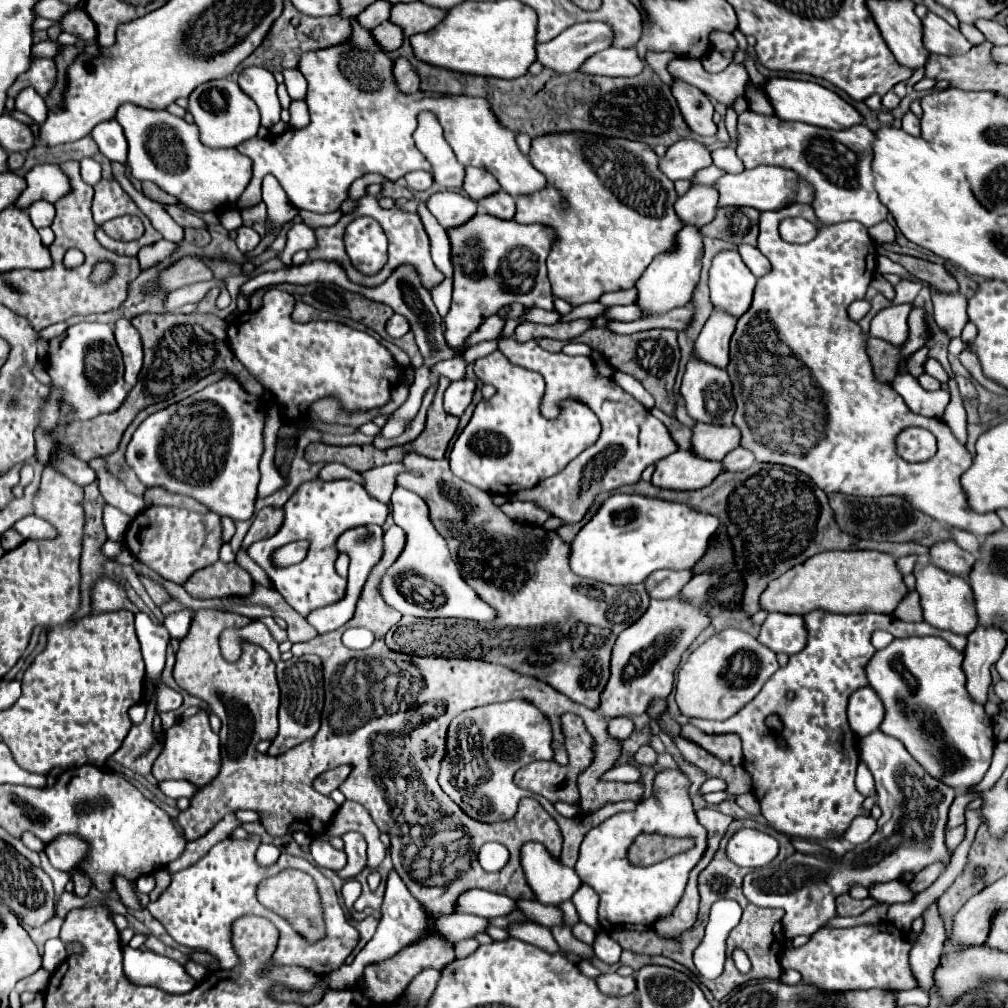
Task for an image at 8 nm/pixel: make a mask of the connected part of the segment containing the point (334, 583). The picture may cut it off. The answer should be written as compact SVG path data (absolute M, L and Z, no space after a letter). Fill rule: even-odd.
M310 480L300 484L300 488L292 494L290 502L284 506L284 512L286 512L286 518L282 528L278 530L278 536L258 540L248 548L248 556L270 576L270 580L274 582L274 588L288 600L288 604L294 610L298 610L302 616L308 616L312 610L334 604L342 600L346 594L346 580L340 578L334 568L334 562L338 558L338 552L336 552L338 536L356 526L384 524L388 516L388 506L372 498L358 482ZM294 540L310 542L310 552L306 560L286 568L276 566L272 562L274 550Z

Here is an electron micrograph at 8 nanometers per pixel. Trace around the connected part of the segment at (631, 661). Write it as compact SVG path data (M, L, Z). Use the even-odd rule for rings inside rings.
M680 596L668 600L650 600L648 610L638 622L626 628L612 650L612 674L606 684L600 712L606 718L612 716L640 716L646 712L650 700L666 698L674 688L674 672L680 664L684 650L706 630L710 618L700 606L694 606Z

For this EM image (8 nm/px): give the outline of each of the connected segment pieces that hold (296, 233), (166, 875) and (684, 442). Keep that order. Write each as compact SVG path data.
M294 224L288 230L288 242L286 248L280 254L280 260L284 262L284 266L292 266L292 254L298 250L312 250L316 246L316 234L312 228L308 228L306 224Z
M160 868L160 870L154 872L154 878L156 878L156 888L148 894L150 900L156 900L168 888L168 884L170 884L170 872L166 868Z
M656 407L650 412L656 418L660 418L665 424L680 450L688 450L691 448L692 429L690 427L681 424L675 417L660 412Z

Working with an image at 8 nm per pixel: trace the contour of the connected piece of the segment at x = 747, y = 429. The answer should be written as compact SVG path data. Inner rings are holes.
M790 204L782 210L774 210L774 212L762 212L760 216L760 236L758 236L758 248L760 252L770 260L772 264L772 270L766 274L766 276L760 276L758 282L756 282L756 290L754 290L754 300L750 304L750 308L740 316L738 320L738 326L736 326L736 332L730 340L730 362L726 366L728 374L730 374L730 380L732 380L732 386L734 386L734 398L736 398L736 416L734 416L734 424L742 430L742 446L744 448L750 448L754 454L756 454L756 460L758 462L772 462L772 464L784 464L784 466L790 466L790 468L796 468L800 472L804 472L806 476L810 476L814 480L814 484L818 488L822 488L824 492L842 492L842 494L854 494L854 496L904 496L906 500L912 502L914 508L922 510L924 514L928 516L934 516L938 522L942 524L948 524L952 528L960 528L960 530L968 530L968 532L974 532L978 538L986 538L988 534L994 534L998 530L1004 528L1002 520L998 518L996 512L986 512L986 514L978 514L970 508L968 504L968 498L962 490L962 484L960 484L960 476L972 466L972 454L952 436L950 428L938 420L938 418L926 418L926 416L920 416L920 414L914 414L906 402L902 400L902 396L892 388L892 384L884 384L884 382L878 382L876 376L874 376L874 370L872 370L872 364L870 364L870 356L866 354L866 340L868 336L862 334L862 328L852 322L848 318L848 306L856 300L864 300L866 296L866 288L870 284L870 280L874 278L876 274L876 246L872 242L872 238L868 236L868 228L860 222L840 222L840 224L832 224L832 226L826 226L826 224L820 224L816 220L816 214L810 206L804 206L804 204ZM790 216L802 216L802 218L808 218L810 222L814 222L818 226L818 236L804 244L804 246L796 246L796 244L788 244L780 238L780 232L778 232L778 224L780 220L784 218L790 218ZM910 426L924 426L928 432L934 434L936 438L936 444L938 444L938 450L934 454L934 458L926 460L926 462L906 462L902 456L898 456L896 452L896 436L910 428Z

